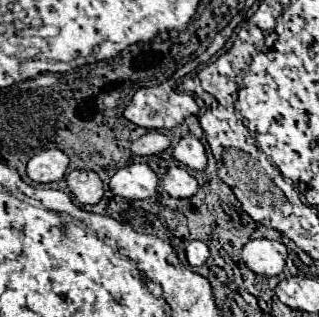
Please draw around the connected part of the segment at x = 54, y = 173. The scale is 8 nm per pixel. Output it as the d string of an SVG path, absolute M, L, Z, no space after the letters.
M47 149L33 155L27 163L27 175L33 183L59 181L69 165L69 157L59 149Z

